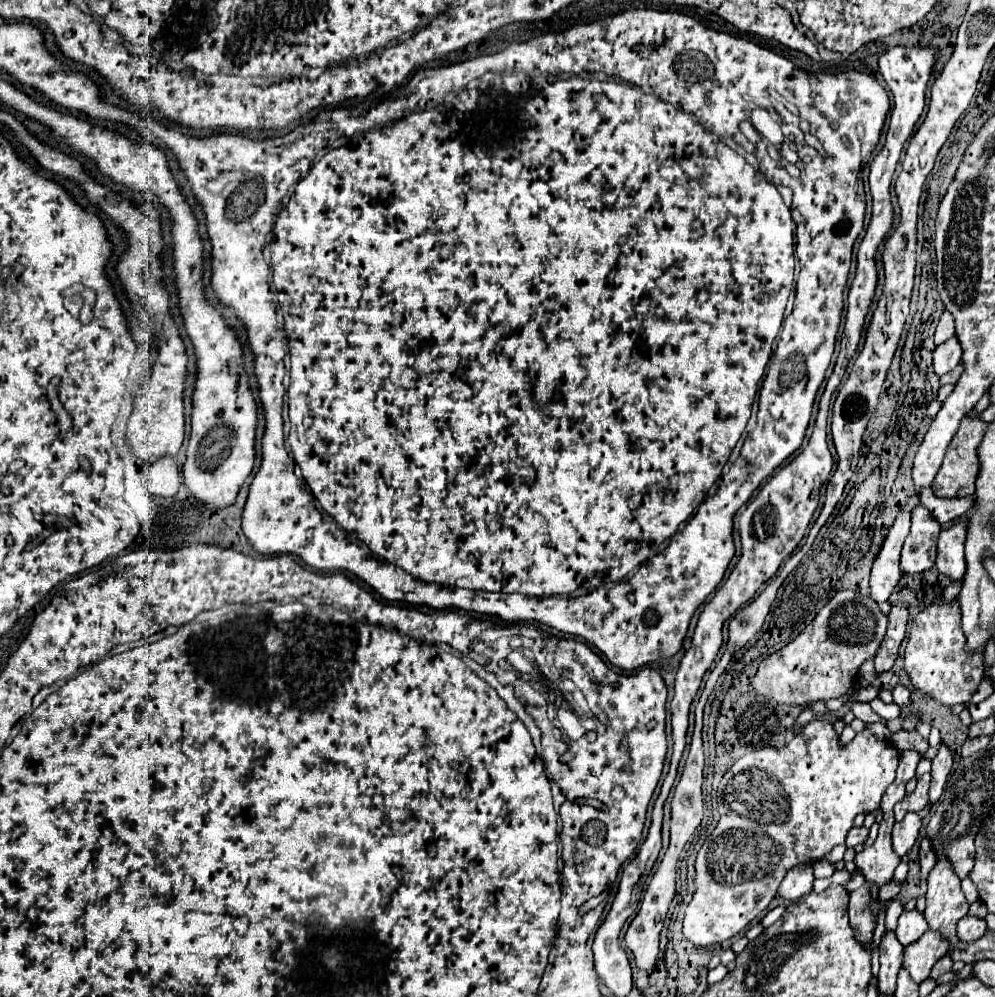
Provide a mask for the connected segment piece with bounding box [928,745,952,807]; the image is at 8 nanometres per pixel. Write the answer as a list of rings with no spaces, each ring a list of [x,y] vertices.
[[[940,745],[938,749],[938,755],[932,759],[932,783],[930,783],[930,801],[928,801],[928,807],[932,807],[942,791],[944,791],[944,783],[946,783],[946,777],[950,773],[950,767],[952,767],[952,753],[948,751],[948,747]]]

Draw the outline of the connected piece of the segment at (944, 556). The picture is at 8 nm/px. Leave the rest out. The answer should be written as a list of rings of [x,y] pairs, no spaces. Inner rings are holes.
[[[956,523],[948,529],[942,529],[940,537],[938,537],[936,569],[942,575],[950,577],[952,581],[960,581],[962,573],[966,573],[964,539],[966,539],[966,525],[964,523]]]

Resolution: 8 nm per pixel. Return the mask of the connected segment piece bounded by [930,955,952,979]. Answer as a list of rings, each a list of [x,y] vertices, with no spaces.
[[[946,955],[946,957],[942,957],[934,967],[932,967],[932,973],[930,973],[930,979],[936,979],[936,977],[940,977],[940,975],[944,975],[944,973],[948,973],[950,971],[950,967],[952,967],[952,959]]]

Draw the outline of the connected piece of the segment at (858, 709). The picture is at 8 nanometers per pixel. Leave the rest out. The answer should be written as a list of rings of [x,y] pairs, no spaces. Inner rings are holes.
[[[854,703],[854,705],[850,707],[850,711],[854,713],[854,717],[862,719],[864,723],[878,723],[878,721],[882,721],[882,719],[870,709],[868,703]]]

